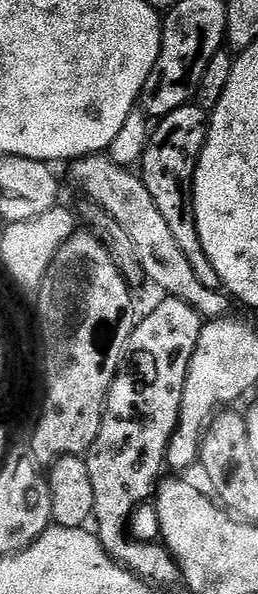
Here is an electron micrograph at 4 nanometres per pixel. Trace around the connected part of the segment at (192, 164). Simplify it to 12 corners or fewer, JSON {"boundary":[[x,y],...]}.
{"boundary":[[209,113],[159,117],[138,175],[202,286],[222,285],[202,250],[192,179]]}

